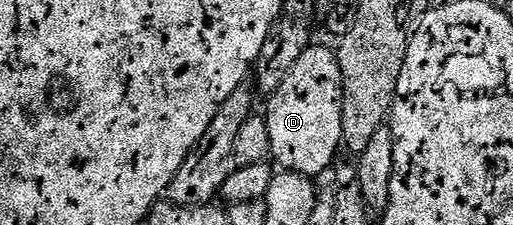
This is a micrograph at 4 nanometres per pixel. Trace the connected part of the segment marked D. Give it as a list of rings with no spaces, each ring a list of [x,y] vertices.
[[[312,44],[293,64],[293,72],[285,76],[281,88],[270,95],[265,111],[269,124],[269,144],[271,145],[271,158],[279,161],[284,171],[304,176],[323,174],[331,166],[335,153],[343,146],[343,133],[341,132],[341,112],[343,111],[343,77],[339,67],[339,56],[334,49],[327,46]]]

